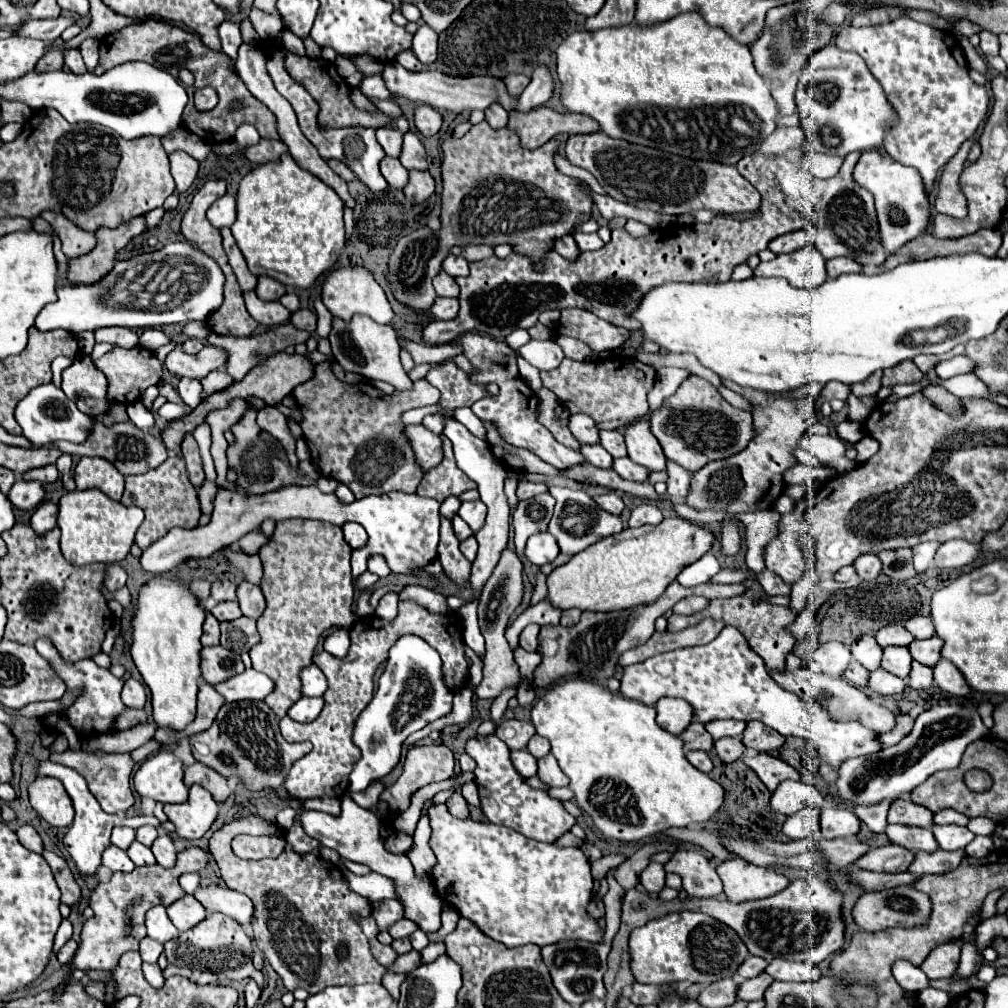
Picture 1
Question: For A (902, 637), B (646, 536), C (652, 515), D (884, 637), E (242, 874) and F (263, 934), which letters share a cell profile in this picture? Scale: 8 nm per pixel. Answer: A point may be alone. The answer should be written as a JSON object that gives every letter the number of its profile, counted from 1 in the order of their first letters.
{"A":1,"B":2,"C":3,"D":1,"E":4,"F":4}

